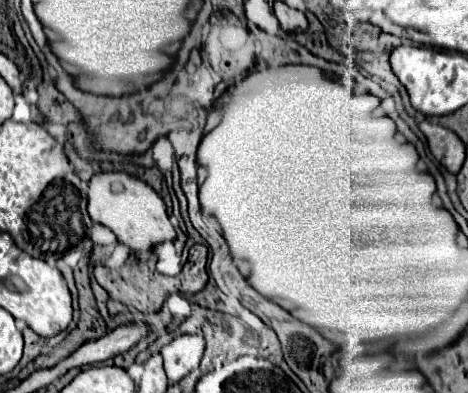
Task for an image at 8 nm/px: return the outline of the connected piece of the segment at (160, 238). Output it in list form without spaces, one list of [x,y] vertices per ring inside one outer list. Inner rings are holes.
[[[108,172],[108,174],[92,176],[88,184],[88,214],[92,222],[110,228],[116,240],[128,246],[134,254],[176,240],[176,230],[168,220],[162,198],[148,184],[128,174]]]

